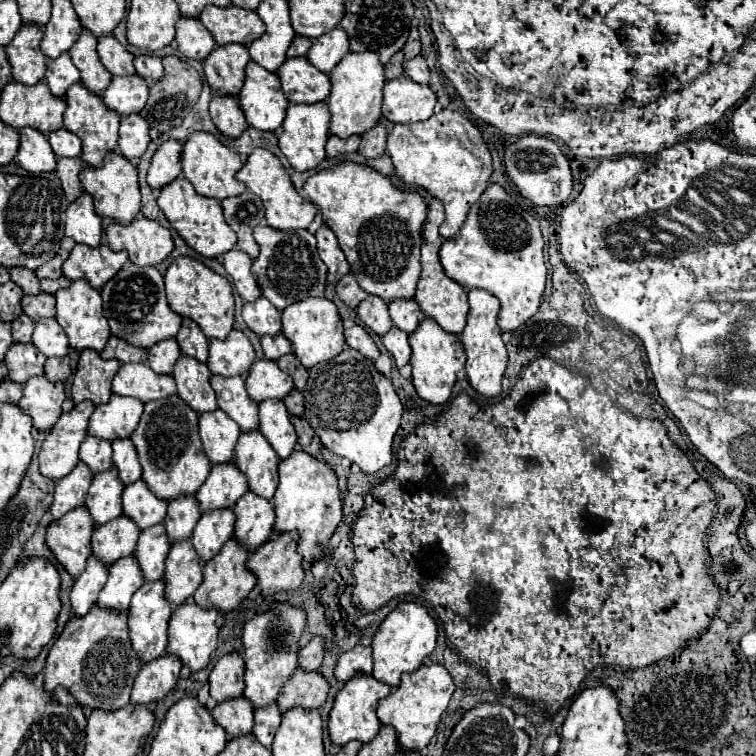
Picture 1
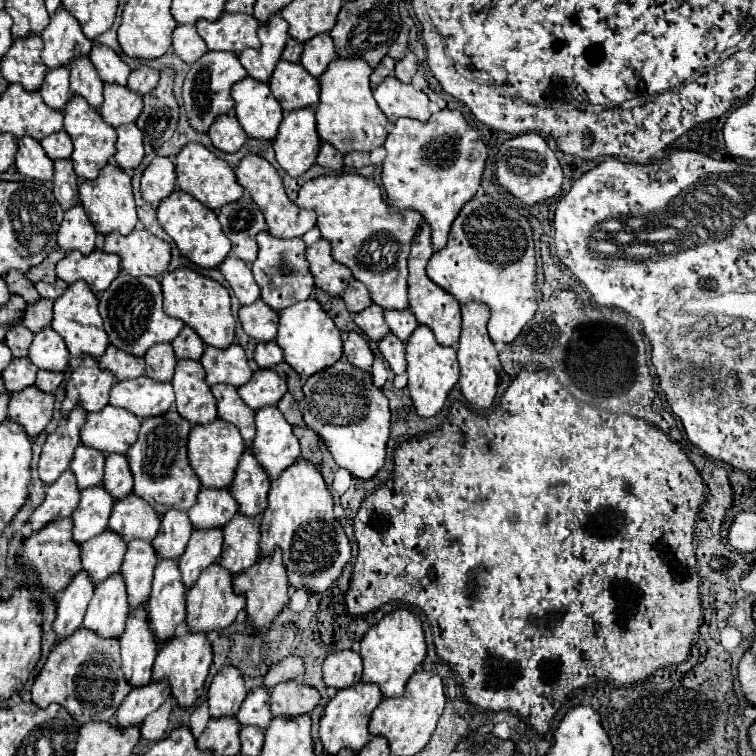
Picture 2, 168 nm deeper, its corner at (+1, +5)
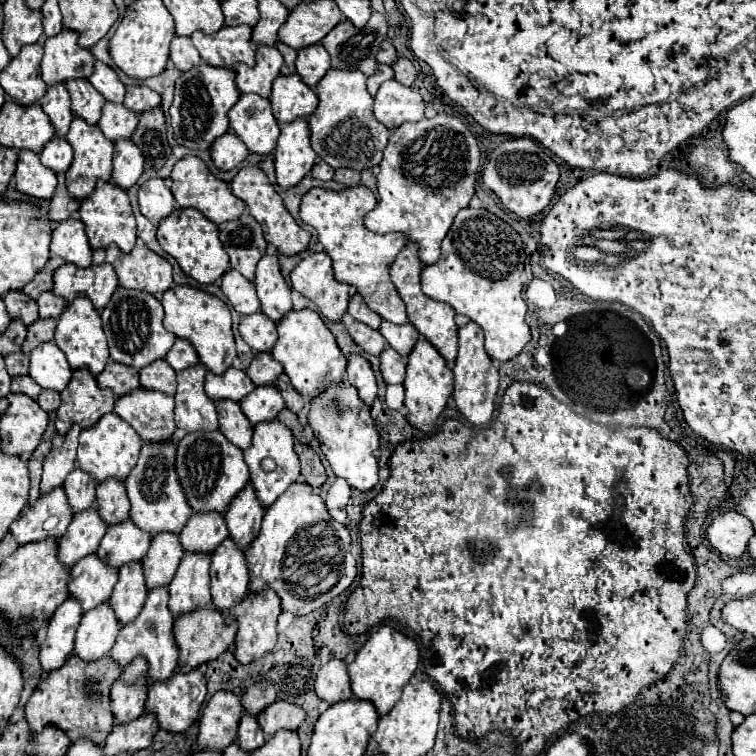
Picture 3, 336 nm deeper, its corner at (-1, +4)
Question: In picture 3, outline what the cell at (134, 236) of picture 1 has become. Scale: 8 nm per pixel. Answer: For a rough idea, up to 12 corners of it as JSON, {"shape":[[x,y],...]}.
{"shape":[[111,245],[119,287],[153,293],[173,287],[171,265],[145,245]]}

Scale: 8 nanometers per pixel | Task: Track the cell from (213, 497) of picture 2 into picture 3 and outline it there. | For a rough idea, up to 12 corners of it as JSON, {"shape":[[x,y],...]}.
{"shape":[[195,513],[179,533],[187,553],[227,539],[221,513]]}

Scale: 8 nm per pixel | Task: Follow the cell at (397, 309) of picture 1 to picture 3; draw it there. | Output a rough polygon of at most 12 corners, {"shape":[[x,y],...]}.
{"shape":[[381,323],[381,335],[399,353],[409,355],[419,339],[411,323]]}

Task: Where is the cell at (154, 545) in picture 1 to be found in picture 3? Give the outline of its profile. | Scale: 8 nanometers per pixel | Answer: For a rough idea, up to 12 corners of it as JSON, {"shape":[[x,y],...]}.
{"shape":[[141,563],[119,569],[109,605],[121,625],[137,617],[147,589]]}

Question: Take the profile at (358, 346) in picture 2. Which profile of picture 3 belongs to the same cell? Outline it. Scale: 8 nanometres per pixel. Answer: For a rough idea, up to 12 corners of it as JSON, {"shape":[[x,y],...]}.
{"shape":[[351,355],[345,381],[369,407],[377,397],[371,365]]}

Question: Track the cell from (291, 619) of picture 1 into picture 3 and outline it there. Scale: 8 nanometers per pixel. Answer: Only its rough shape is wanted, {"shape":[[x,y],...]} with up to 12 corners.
{"shape":[[243,715],[237,743],[247,753],[265,743],[257,719]]}

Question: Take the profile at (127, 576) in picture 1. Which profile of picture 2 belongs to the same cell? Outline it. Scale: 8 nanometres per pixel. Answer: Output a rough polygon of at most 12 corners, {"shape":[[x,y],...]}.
{"shape":[[123,576],[95,586],[83,626],[119,638],[125,630]]}

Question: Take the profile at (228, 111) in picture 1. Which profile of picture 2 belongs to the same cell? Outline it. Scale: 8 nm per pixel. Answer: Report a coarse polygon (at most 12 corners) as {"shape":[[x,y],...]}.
{"shape":[[235,114],[219,116],[209,128],[213,144],[237,152],[247,140]]}

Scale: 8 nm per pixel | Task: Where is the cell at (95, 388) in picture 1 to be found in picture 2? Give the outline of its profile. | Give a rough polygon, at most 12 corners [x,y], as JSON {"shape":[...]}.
{"shape":[[83,356],[67,382],[63,416],[109,404],[115,376]]}

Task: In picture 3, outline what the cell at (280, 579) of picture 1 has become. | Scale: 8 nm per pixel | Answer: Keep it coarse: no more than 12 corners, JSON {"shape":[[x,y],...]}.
{"shape":[[251,593],[229,611],[237,619],[235,659],[247,665],[273,651],[281,599]]}

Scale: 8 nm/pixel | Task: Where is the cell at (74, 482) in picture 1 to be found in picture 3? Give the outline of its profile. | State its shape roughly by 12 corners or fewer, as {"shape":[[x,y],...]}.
{"shape":[[63,487],[13,521],[19,545],[59,539],[71,523]]}

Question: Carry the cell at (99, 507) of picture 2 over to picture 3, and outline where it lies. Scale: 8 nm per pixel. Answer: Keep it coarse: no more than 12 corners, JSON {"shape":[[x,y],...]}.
{"shape":[[81,511],[59,539],[57,557],[71,569],[97,551],[105,525]]}

